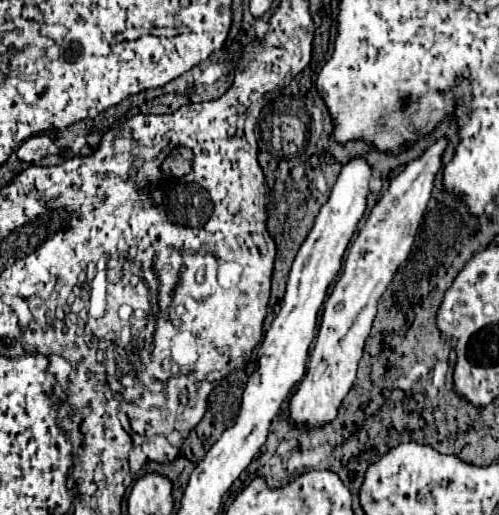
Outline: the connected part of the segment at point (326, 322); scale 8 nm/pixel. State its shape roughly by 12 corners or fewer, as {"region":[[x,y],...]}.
{"region":[[447,139],[403,167],[325,301],[295,425],[349,393],[377,303],[407,259]]}

